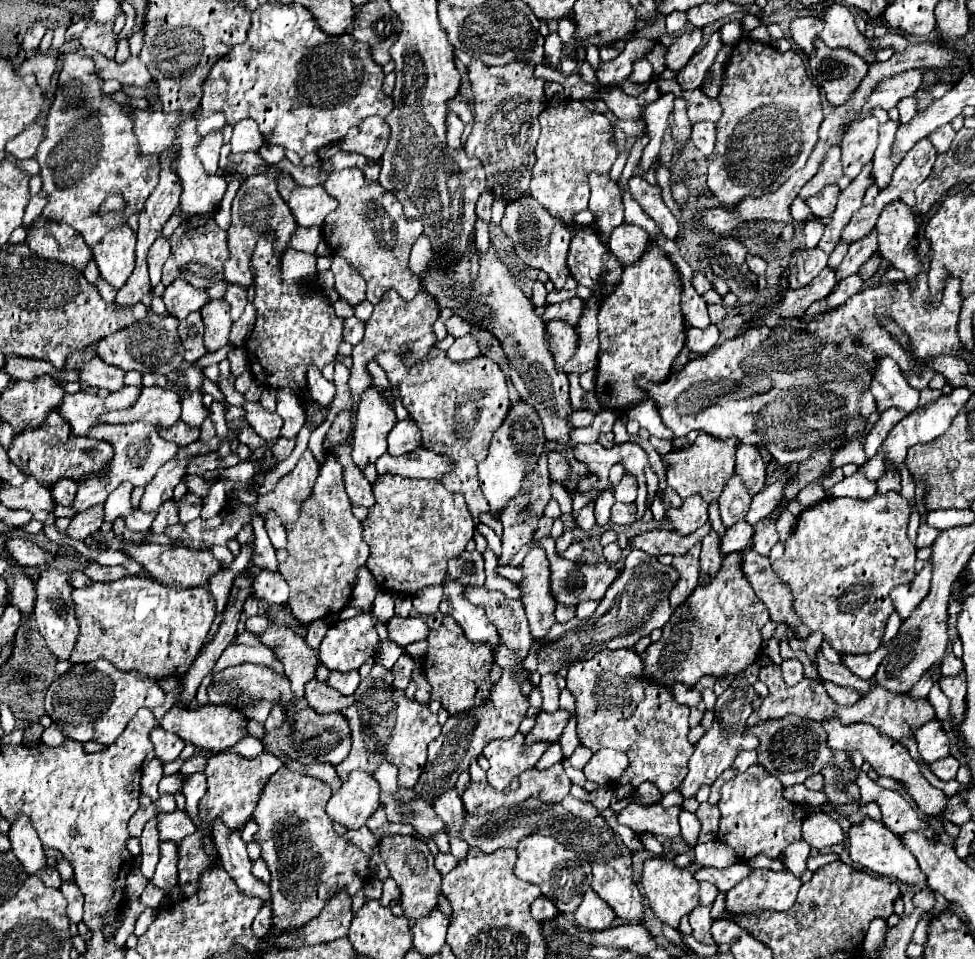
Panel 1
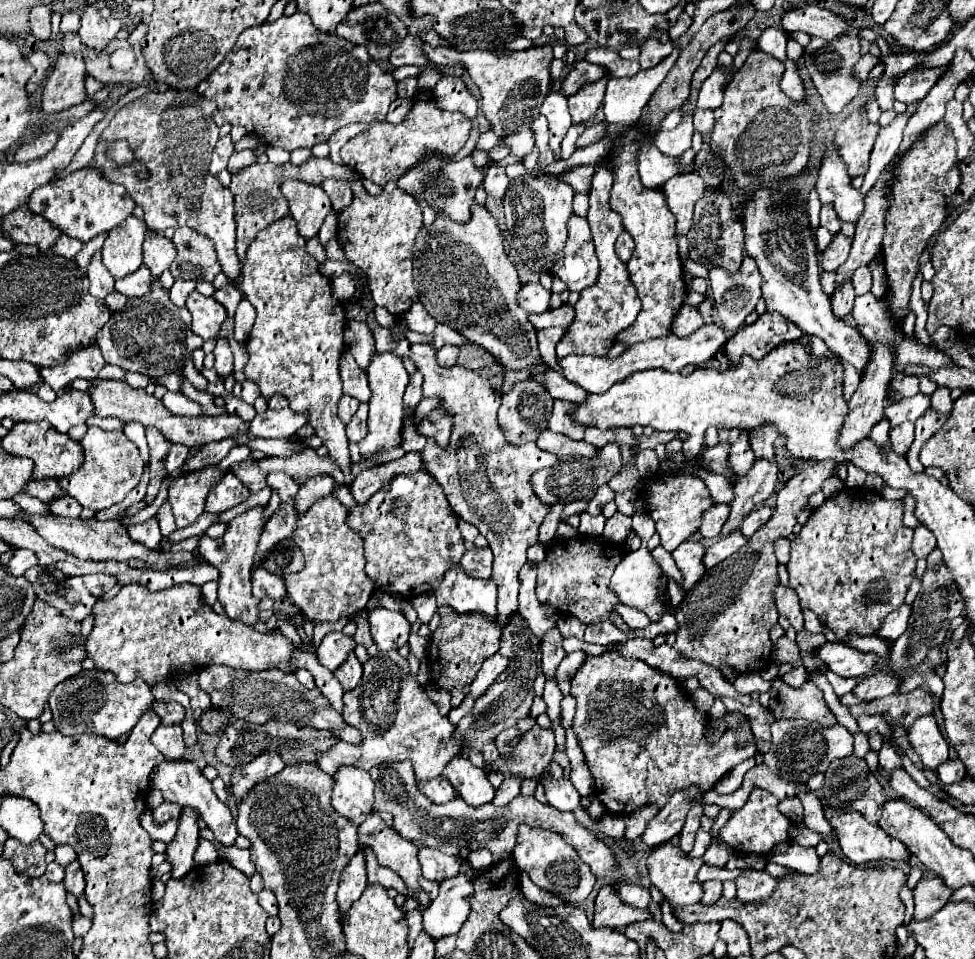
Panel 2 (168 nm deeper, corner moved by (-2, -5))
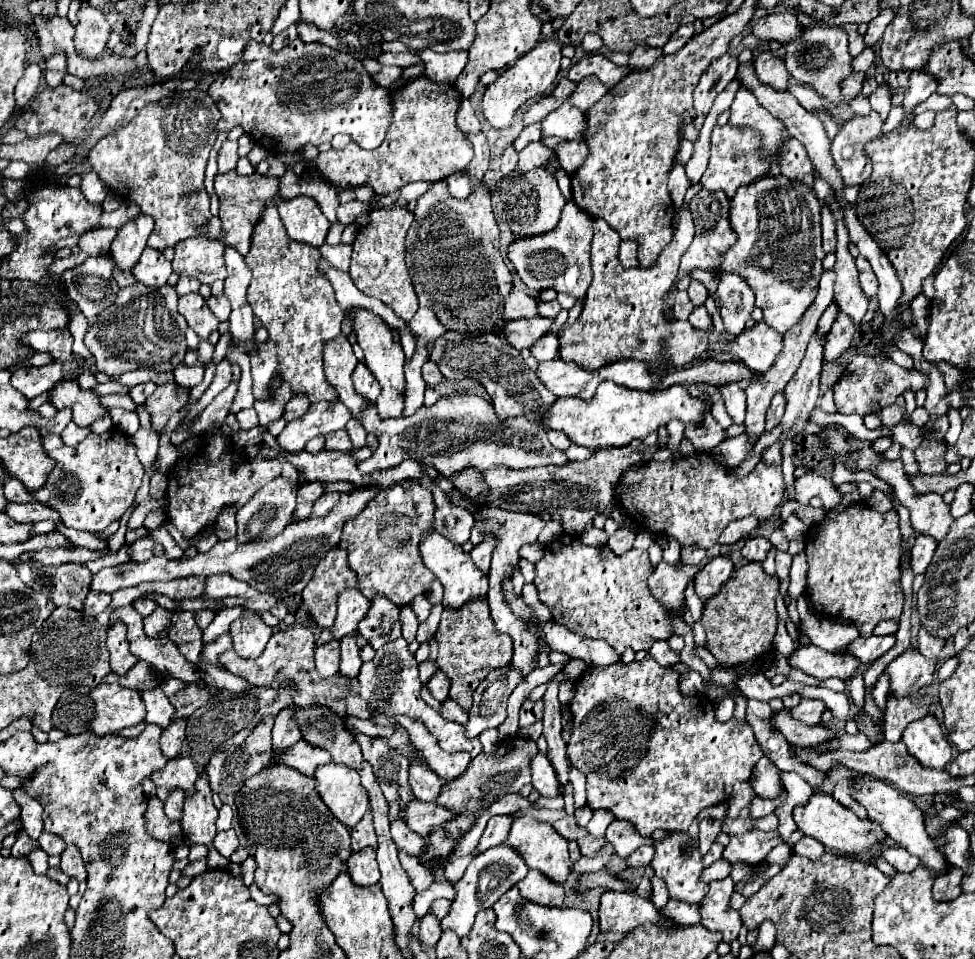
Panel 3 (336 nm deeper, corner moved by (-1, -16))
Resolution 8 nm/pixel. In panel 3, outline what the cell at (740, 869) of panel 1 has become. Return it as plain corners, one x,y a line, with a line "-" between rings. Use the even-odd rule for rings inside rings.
668,900
668,904
660,912
666,914
668,918
672,918
676,924
684,924
684,926
700,924
700,912
694,904
690,906
690,904
682,904
678,900

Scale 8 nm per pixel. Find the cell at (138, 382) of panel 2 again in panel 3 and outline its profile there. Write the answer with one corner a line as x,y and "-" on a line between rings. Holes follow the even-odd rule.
106,382
106,384
100,384
96,388
98,394
128,394
129,388
126,386
120,386
117,382

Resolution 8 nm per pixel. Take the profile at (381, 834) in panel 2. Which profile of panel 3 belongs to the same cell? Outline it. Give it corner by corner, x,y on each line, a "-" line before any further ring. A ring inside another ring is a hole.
370,810
364,814
364,818
350,830
352,836
352,850
358,852
362,848
374,848
376,850
376,834
372,826
372,816

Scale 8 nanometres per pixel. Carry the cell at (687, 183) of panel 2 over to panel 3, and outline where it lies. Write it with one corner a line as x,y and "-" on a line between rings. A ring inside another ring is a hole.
686,204
676,208
678,224
672,242
664,248
652,268
634,268
626,270
618,262
620,236
604,220
594,220
594,238
592,238
592,270
594,280
584,298
584,310
580,318
566,328
560,338
560,356
566,362
576,362
586,370
602,368
618,358
636,358
652,364
654,370
662,368
660,344
666,344
664,356
674,366
682,366
702,354
708,346
708,332
696,330
688,320
676,320
668,324
662,312
662,298
668,292
672,280
678,274
678,264
682,254
692,242
694,222

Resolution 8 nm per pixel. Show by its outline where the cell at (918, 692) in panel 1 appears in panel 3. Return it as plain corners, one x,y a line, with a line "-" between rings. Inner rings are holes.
956,657
943,661
940,667
940,673
938,673
939,681
942,682
945,679
947,679
949,676
951,676
956,670
958,664
959,662

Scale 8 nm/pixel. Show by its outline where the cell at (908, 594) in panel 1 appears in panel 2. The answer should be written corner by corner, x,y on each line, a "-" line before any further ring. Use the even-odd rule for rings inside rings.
901,605
899,609
895,609
895,613
889,613
889,615
885,617
883,625
879,627
877,637
881,637
881,639
893,643
893,641
903,633
903,629
907,629
907,619
909,619
909,615
911,615
911,607
907,607
907,605

